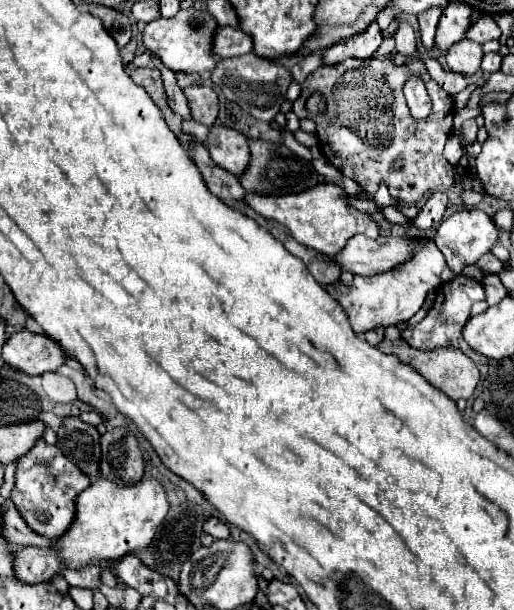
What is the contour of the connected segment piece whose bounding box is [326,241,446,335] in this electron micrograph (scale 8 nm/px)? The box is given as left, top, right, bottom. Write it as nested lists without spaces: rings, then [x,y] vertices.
[[[428,241],[426,245],[418,245],[414,251],[414,257],[398,267],[394,267],[388,273],[372,275],[372,277],[360,277],[360,281],[352,281],[350,287],[338,287],[338,283],[326,285],[326,291],[344,307],[352,331],[356,335],[364,335],[370,329],[376,327],[390,327],[398,325],[400,321],[408,321],[418,313],[422,307],[426,293],[430,287],[440,287],[442,271],[446,267],[444,255],[438,251],[436,243]]]

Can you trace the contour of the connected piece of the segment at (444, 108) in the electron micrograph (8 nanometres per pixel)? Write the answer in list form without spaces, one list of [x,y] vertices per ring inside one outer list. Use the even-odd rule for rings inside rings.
[[[372,57],[372,59],[346,59],[340,65],[320,67],[314,73],[310,73],[308,79],[302,83],[300,97],[294,101],[292,111],[300,119],[312,119],[318,125],[316,135],[320,139],[322,153],[328,159],[328,163],[332,163],[336,169],[340,169],[340,173],[344,173],[346,177],[354,179],[360,187],[364,187],[370,193],[376,193],[380,185],[386,185],[388,191],[390,191],[390,195],[394,199],[398,199],[400,203],[418,205],[432,191],[448,191],[456,183],[456,169],[442,155],[444,143],[446,143],[446,139],[450,137],[450,131],[452,131],[452,121],[454,121],[452,105],[454,105],[452,97],[428,75],[426,65],[424,65],[422,59],[420,61],[414,61],[410,67],[408,65],[406,67],[404,65],[402,67],[396,67],[390,57],[380,57],[380,59],[374,59]],[[412,75],[418,75],[424,81],[426,91],[428,91],[428,95],[432,99],[432,111],[430,111],[430,115],[426,119],[414,119],[410,115],[410,109],[408,109],[406,99],[404,99],[404,93],[402,93],[404,83]],[[314,91],[324,93],[326,103],[328,103],[326,113],[314,115],[314,113],[310,113],[306,109],[306,99]],[[394,159],[400,159],[402,161],[402,167],[400,169],[394,169],[392,167]]]

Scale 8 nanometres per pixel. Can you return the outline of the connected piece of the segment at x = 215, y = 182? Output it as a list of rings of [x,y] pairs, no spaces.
[[[194,141],[194,143],[192,143],[190,155],[192,155],[196,167],[200,169],[202,177],[204,177],[204,181],[206,181],[206,187],[208,187],[218,199],[222,199],[228,207],[238,209],[238,211],[242,211],[244,215],[258,219],[258,223],[262,223],[268,231],[272,231],[272,229],[276,227],[276,223],[258,217],[258,215],[242,201],[242,197],[244,197],[242,193],[244,193],[244,191],[242,191],[242,185],[238,183],[238,179],[236,179],[232,173],[228,173],[228,171],[224,171],[222,167],[218,167],[218,165],[210,159],[208,149],[206,149],[200,141]]]

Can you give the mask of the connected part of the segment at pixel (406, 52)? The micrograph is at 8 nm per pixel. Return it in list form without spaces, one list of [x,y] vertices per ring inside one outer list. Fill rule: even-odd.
[[[400,21],[394,39],[396,39],[398,53],[408,57],[408,63],[410,63],[414,59],[414,53],[416,53],[416,35],[414,35],[414,29],[410,27],[410,23]]]

